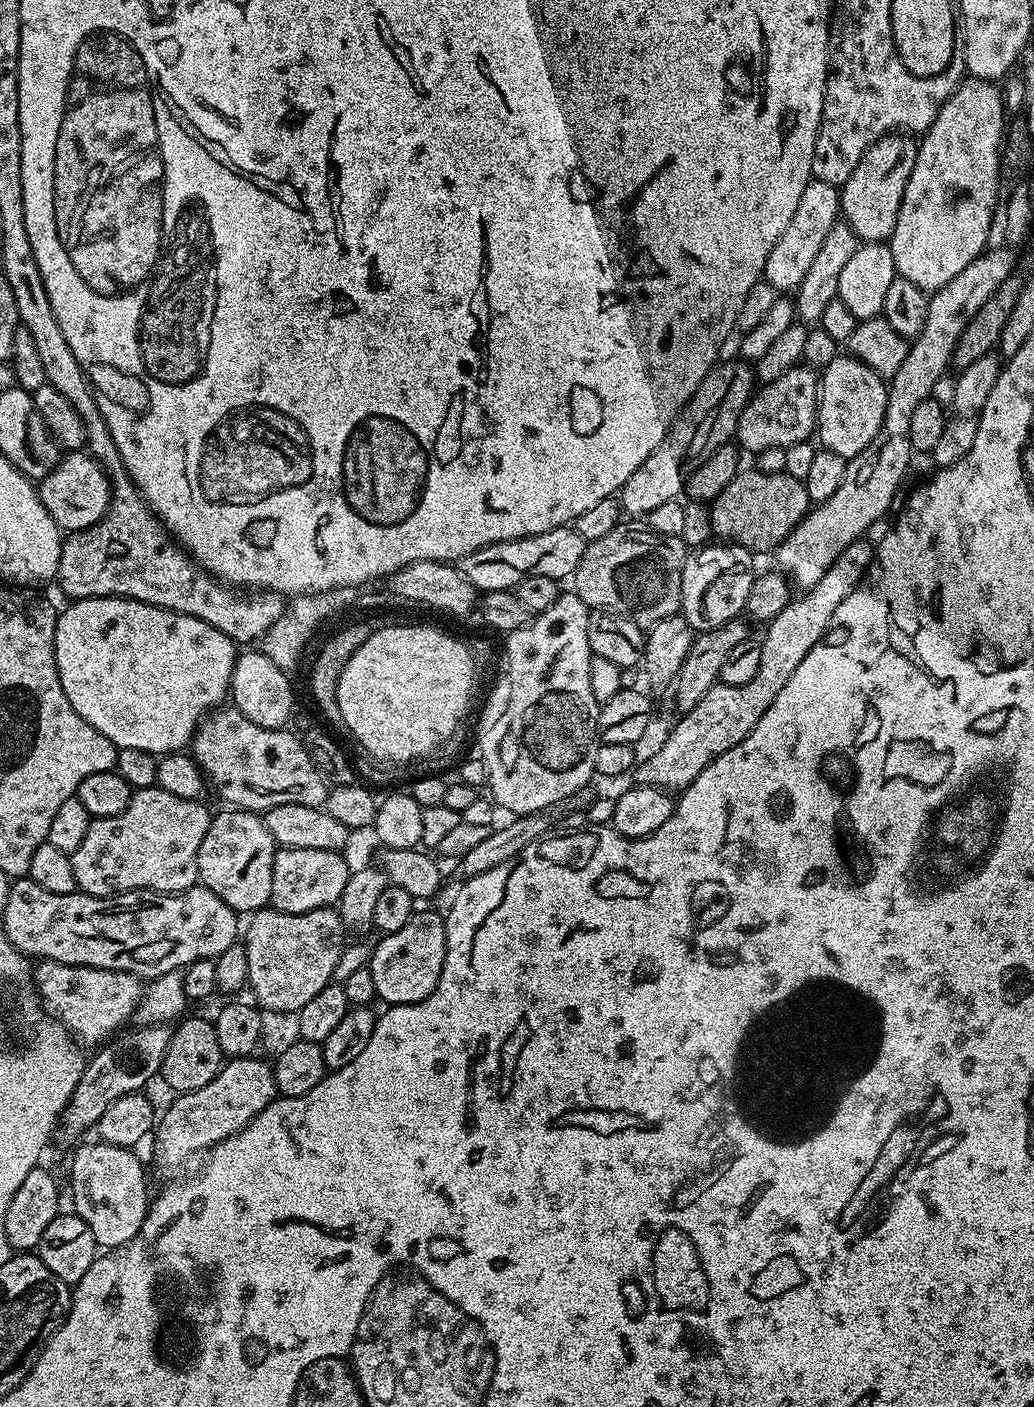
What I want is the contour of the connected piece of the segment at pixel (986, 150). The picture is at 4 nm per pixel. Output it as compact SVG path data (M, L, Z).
M968 78L958 85L951 98L942 106L942 110L938 110L938 118L934 118L934 122L928 127L927 132L923 133L922 139L919 141L918 158L914 162L914 174L910 174L910 182L906 182L906 194L902 194L902 210L898 210L898 222L894 226L890 247L894 254L897 277L908 279L925 294L934 293L942 286L946 286L946 282L950 282L950 278L954 278L954 274L966 270L966 266L970 266L970 262L974 262L974 258L978 258L981 252L987 249L992 213L998 207L996 191L1000 188L1000 152L1002 156L1002 145L1006 140L1004 116L1006 117L1006 109L1001 85L991 80Z

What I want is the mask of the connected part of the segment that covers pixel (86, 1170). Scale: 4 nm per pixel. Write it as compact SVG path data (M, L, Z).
M95 1143L82 1145L72 1156L72 1204L75 1215L90 1226L97 1245L107 1250L130 1242L138 1234L148 1213L150 1192L148 1196L148 1180L133 1149Z

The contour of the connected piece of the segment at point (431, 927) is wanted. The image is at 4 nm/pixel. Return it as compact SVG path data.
M420 910L413 911L412 917L406 922L406 926L402 926L402 930L394 930L387 934L381 935L379 937L380 941L375 942L374 947L371 949L371 959L367 963L367 968L370 970L370 974L374 974L374 990L376 991L377 997L385 1005L391 1006L394 1004L416 1004L419 1000L424 1000L427 998L434 989L436 989L436 983L438 978L442 974L442 966L444 965L444 959L446 958L446 930L444 929L445 917L440 916L436 912L420 912Z

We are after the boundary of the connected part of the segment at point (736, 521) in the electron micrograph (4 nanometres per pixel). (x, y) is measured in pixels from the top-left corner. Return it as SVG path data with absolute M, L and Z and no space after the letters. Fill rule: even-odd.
M741 470L736 473L730 486L726 486L726 490L722 490L722 494L718 494L718 498L711 501L710 507L712 510L712 530L721 541L741 544L749 552L759 554L759 552L771 553L797 528L800 521L810 511L810 501L804 489L804 481L795 480L787 472L762 474L755 470L749 470L749 472Z

